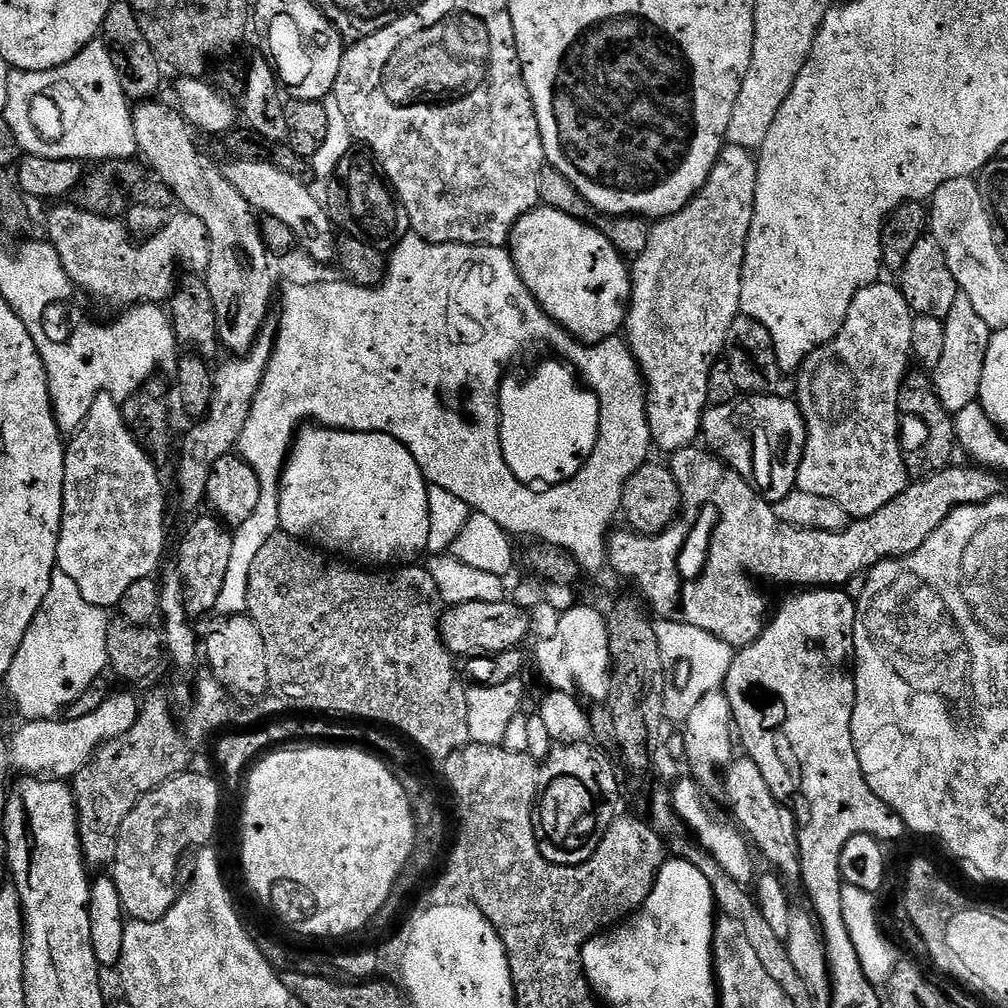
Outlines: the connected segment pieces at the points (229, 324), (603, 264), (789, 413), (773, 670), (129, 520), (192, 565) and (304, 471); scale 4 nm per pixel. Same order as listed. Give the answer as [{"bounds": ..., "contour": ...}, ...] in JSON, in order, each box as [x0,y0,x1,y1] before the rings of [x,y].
[{"bounds":[132,98,274,354],"contour":[[[153,98],[132,108],[136,151],[139,159],[156,171],[155,179],[168,188],[174,200],[176,196],[179,207],[205,224],[209,246],[206,279],[210,298],[214,298],[214,314],[218,314],[220,342],[232,354],[245,354],[269,323],[268,311],[274,308],[274,272],[268,269],[270,253],[260,237],[260,220],[251,204],[227,180],[225,169],[200,152],[193,129],[179,107],[158,101]]]},{"bounds":[507,206,632,344],"contour":[[[537,206],[513,226],[507,247],[522,282],[530,294],[534,294],[540,308],[555,324],[561,324],[574,339],[582,344],[601,344],[604,339],[615,337],[625,327],[628,302],[632,299],[630,268],[620,251],[598,230],[578,218],[562,214],[562,210]]]},{"bounds":[700,394,808,502],"contour":[[[752,394],[740,398],[744,400],[736,405],[713,403],[700,423],[703,443],[769,502],[781,500],[786,498],[786,494],[797,491],[796,479],[808,441],[806,422],[799,404],[795,399],[783,400],[782,397],[780,394]]]},{"bounds":[722,587,906,978],"contour":[[[839,587],[800,590],[792,595],[796,596],[786,597],[781,602],[780,609],[777,612],[775,609],[774,615],[765,623],[764,632],[761,636],[750,646],[741,648],[735,653],[722,691],[729,698],[730,708],[733,710],[732,722],[735,731],[738,733],[739,743],[741,740],[744,743],[745,750],[748,751],[745,752],[747,759],[754,761],[758,766],[758,770],[762,770],[762,778],[766,778],[766,786],[770,786],[774,798],[779,800],[781,804],[791,808],[792,813],[796,815],[796,833],[798,834],[796,845],[799,847],[800,866],[798,880],[799,883],[802,882],[808,894],[808,900],[812,903],[810,908],[814,913],[815,919],[818,921],[819,933],[824,939],[825,954],[828,956],[829,977],[836,978],[836,975],[840,972],[840,964],[858,961],[858,950],[854,950],[854,941],[850,939],[850,930],[846,930],[846,918],[842,918],[842,890],[846,883],[840,870],[842,850],[846,846],[846,842],[850,842],[850,838],[854,838],[855,836],[871,836],[877,842],[900,840],[903,836],[906,836],[906,829],[898,813],[885,800],[878,798],[878,794],[874,794],[874,790],[870,790],[870,786],[864,777],[862,766],[858,762],[858,754],[854,746],[854,738],[852,737],[852,715],[854,714],[854,706],[856,705],[856,678],[854,675],[856,600],[849,597]]]},{"bounds":[56,395,164,610],"contour":[[[110,395],[94,398],[94,404],[90,407],[90,412],[86,414],[84,424],[67,441],[64,450],[64,513],[56,551],[57,569],[66,573],[68,577],[74,578],[78,590],[82,590],[82,598],[86,598],[86,602],[94,606],[105,610],[115,609],[119,605],[122,594],[126,594],[126,590],[130,590],[134,582],[149,579],[153,575],[152,571],[159,566],[160,559],[164,556],[164,484],[160,481],[156,469],[158,469],[157,462],[144,452],[143,446],[136,441],[134,434],[123,420],[123,410],[118,401]]]},{"bounds":[176,514,233,618],"contour":[[[210,514],[205,515],[196,519],[185,532],[178,548],[178,561],[176,561],[176,567],[183,578],[185,608],[189,617],[192,618],[206,613],[209,615],[214,610],[216,599],[220,596],[220,590],[226,578],[232,551],[233,533],[229,527],[217,517]]]},{"bounds":[279,426,430,566],"contour":[[[304,426],[297,431],[292,442],[288,459],[280,475],[280,516],[279,531],[296,540],[303,540],[325,553],[360,566],[408,566],[421,551],[427,549],[427,539],[430,533],[430,506],[427,505],[429,483],[425,480],[418,462],[414,462],[414,454],[402,446],[394,438],[381,432],[345,432],[342,428],[325,428],[321,426]]]}]

